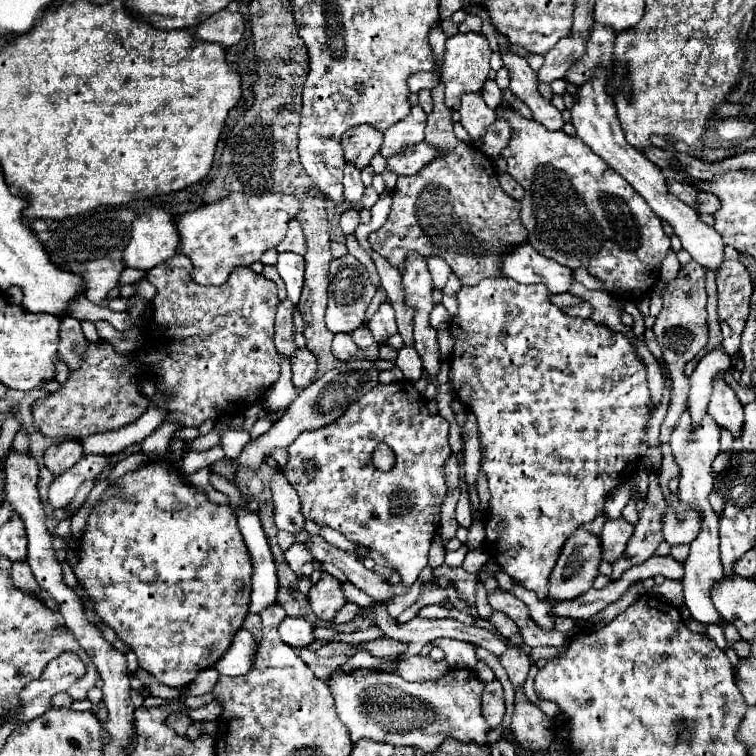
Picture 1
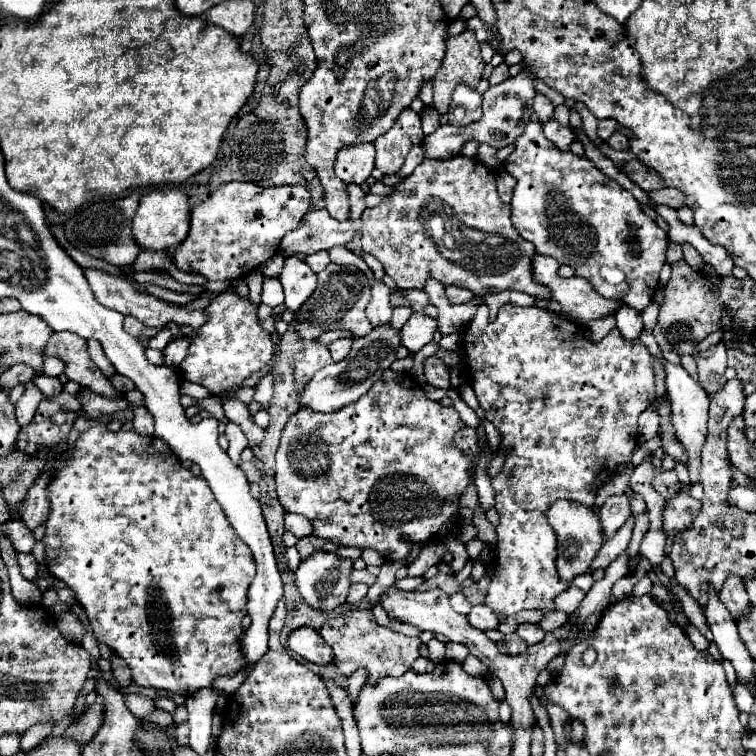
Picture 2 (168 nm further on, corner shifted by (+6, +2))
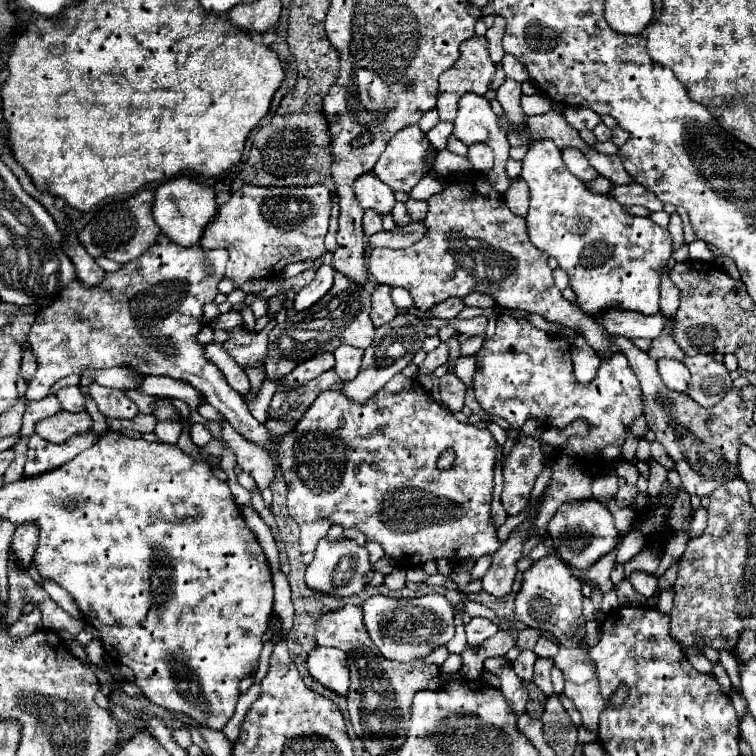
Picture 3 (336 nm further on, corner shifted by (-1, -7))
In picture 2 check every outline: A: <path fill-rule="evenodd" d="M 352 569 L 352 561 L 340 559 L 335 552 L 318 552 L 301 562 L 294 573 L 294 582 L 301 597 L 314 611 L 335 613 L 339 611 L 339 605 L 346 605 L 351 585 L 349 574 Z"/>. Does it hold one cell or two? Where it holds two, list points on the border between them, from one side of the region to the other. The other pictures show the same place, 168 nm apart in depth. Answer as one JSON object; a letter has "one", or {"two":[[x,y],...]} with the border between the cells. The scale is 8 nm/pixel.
{"A":"one"}

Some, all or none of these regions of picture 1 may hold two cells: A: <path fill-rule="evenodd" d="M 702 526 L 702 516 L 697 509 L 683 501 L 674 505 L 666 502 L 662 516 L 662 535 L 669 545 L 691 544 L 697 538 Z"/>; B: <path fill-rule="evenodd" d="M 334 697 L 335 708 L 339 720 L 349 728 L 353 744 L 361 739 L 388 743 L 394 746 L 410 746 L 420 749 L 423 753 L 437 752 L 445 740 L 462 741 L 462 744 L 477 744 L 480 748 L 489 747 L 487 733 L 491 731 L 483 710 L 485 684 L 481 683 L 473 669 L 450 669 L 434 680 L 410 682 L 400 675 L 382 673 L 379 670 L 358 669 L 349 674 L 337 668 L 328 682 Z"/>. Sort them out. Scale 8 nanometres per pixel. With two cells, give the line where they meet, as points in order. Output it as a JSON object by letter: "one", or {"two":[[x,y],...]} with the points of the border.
{"A":"one","B":"one"}

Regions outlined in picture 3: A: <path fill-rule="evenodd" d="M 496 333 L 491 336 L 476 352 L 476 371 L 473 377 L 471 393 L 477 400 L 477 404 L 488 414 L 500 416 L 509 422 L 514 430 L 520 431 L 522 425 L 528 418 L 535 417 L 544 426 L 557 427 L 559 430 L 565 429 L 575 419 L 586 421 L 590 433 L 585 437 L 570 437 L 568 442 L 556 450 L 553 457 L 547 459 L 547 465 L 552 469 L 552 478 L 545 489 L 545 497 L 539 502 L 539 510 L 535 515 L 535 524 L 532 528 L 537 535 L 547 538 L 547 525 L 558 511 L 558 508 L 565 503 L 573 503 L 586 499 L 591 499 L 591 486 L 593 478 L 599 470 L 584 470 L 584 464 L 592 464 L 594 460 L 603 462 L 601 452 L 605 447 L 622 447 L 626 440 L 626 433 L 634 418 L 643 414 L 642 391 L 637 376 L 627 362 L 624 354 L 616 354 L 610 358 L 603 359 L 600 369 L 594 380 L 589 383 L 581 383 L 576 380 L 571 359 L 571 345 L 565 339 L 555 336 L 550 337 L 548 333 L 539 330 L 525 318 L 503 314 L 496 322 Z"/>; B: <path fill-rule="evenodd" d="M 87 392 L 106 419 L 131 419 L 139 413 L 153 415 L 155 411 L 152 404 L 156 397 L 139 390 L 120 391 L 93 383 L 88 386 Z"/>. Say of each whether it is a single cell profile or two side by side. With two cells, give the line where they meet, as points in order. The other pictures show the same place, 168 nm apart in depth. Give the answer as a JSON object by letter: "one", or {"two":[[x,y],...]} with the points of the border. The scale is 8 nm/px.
{"A":"one","B":{"two":[[125,391],[124,393],[135,404],[139,412]]}}

